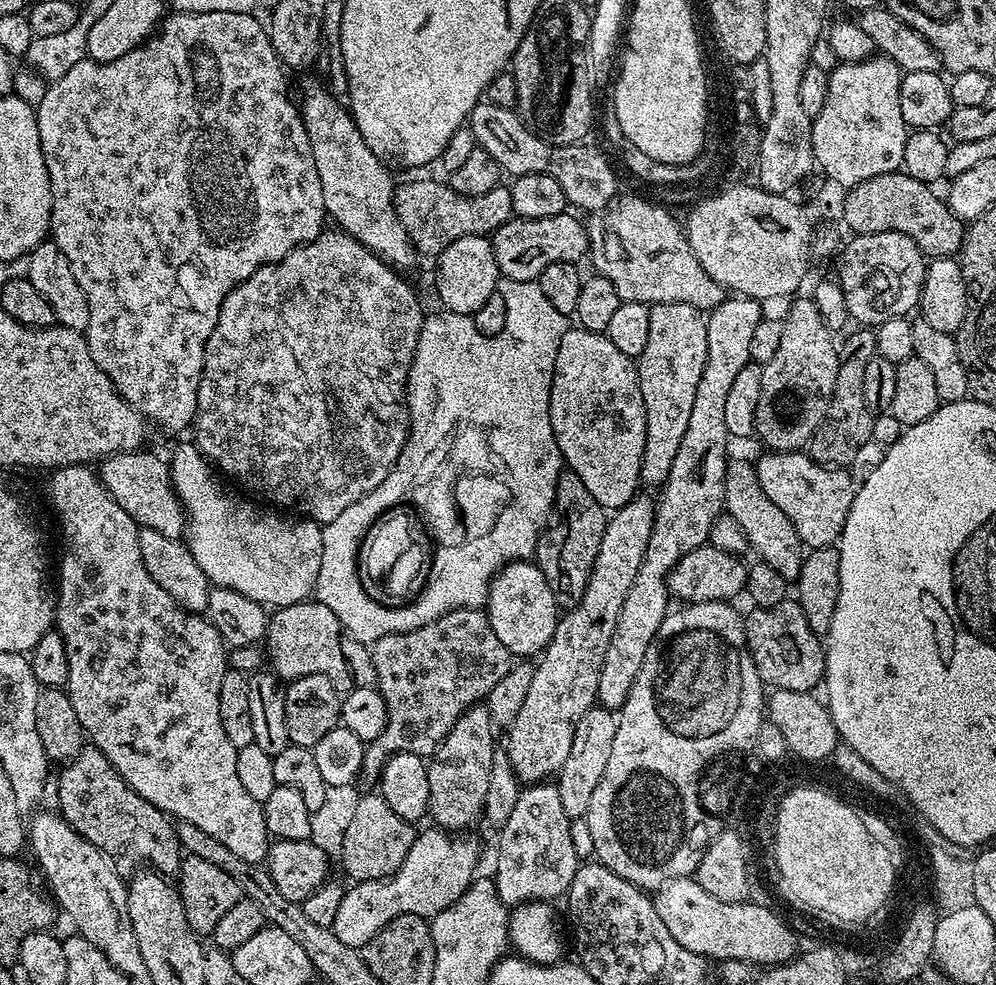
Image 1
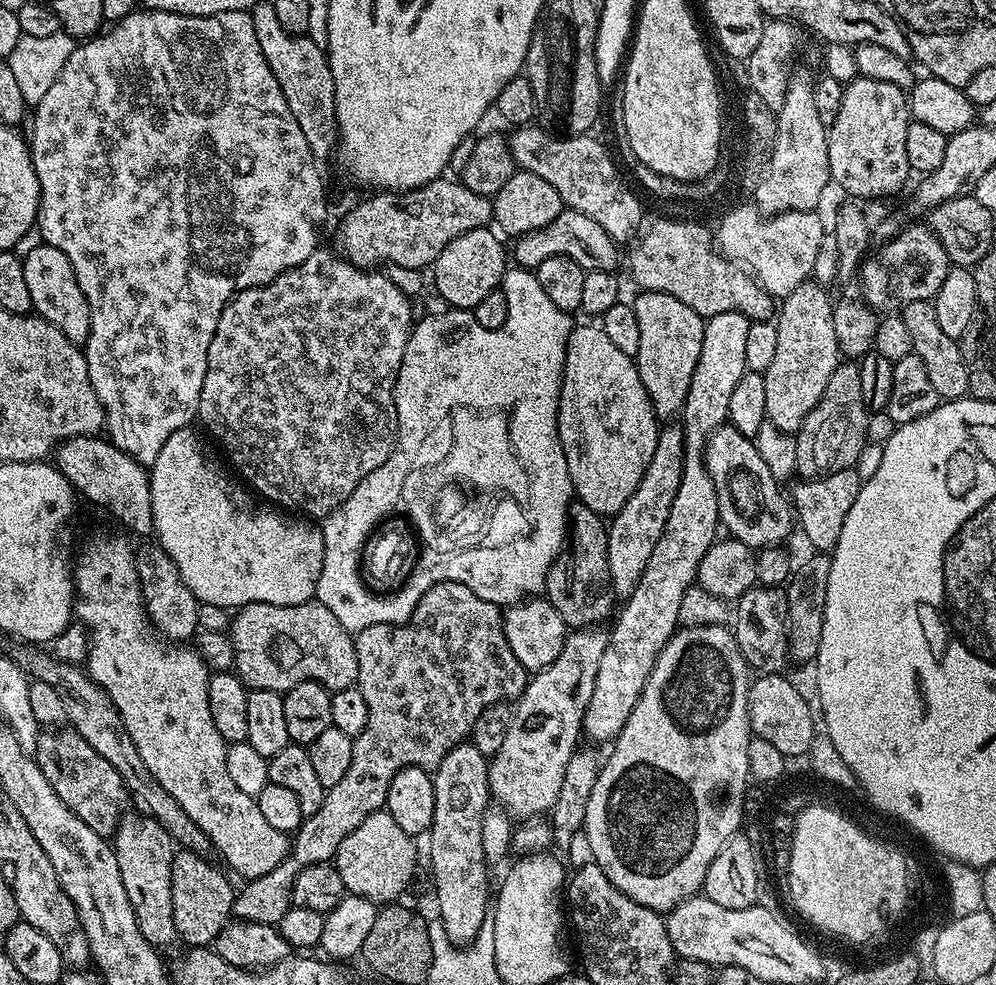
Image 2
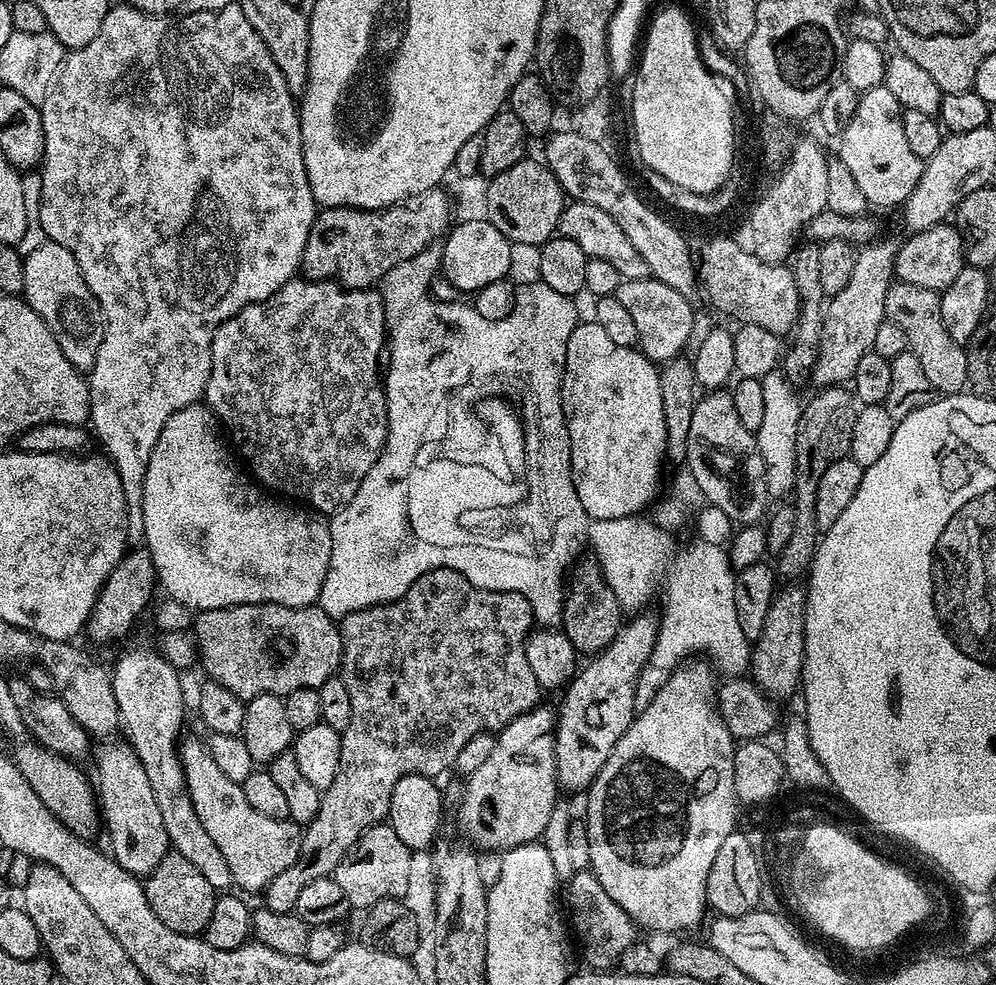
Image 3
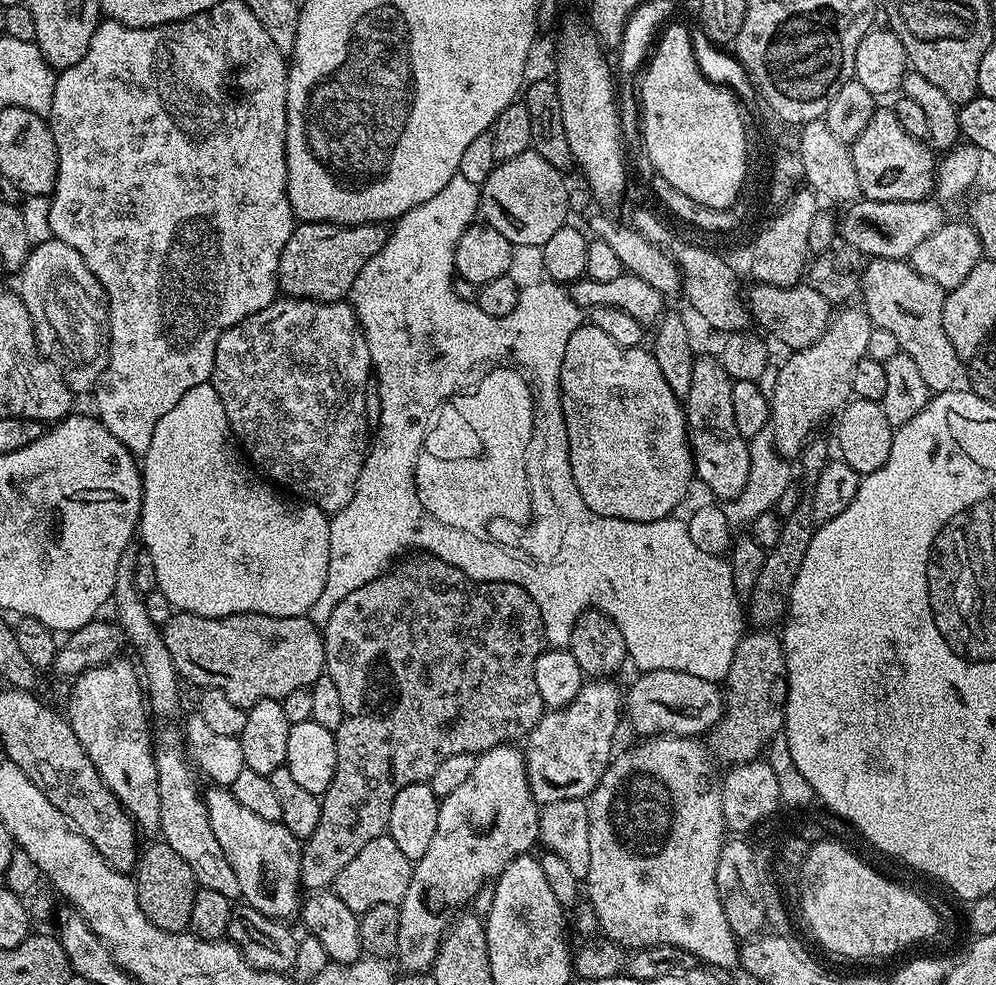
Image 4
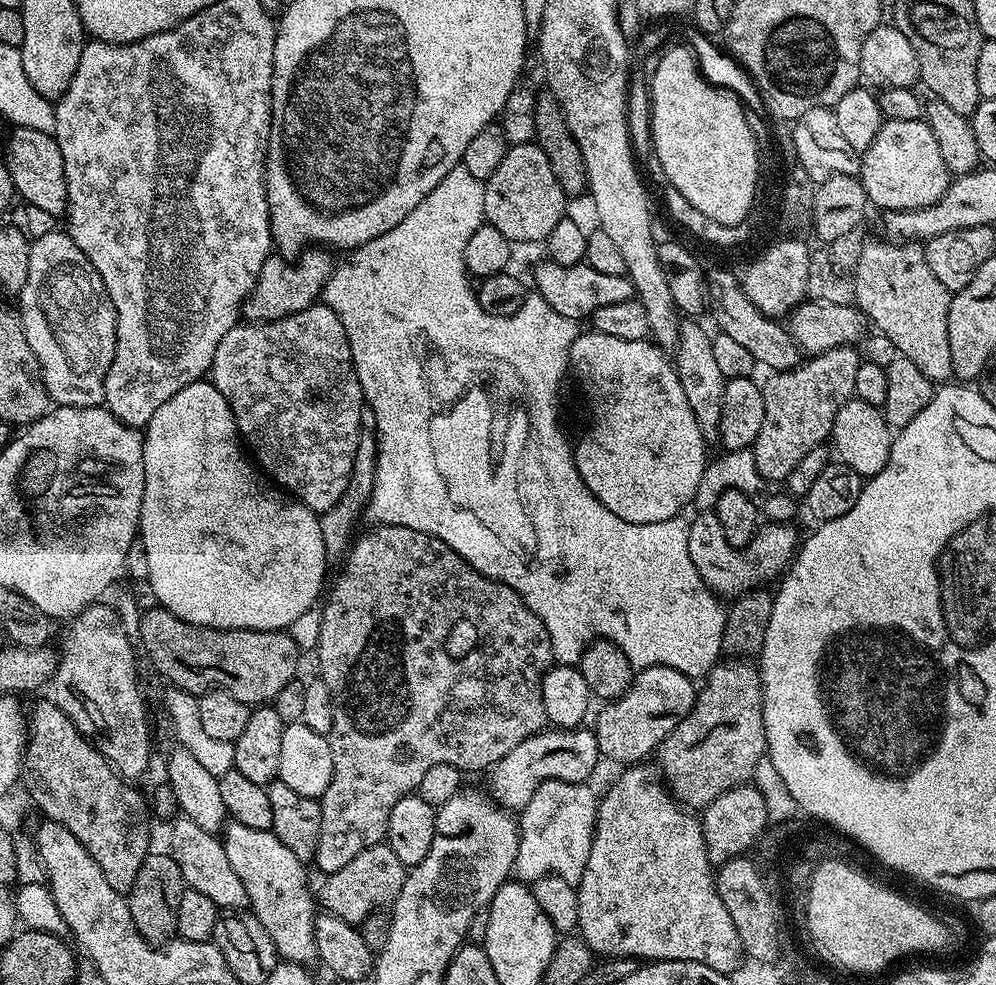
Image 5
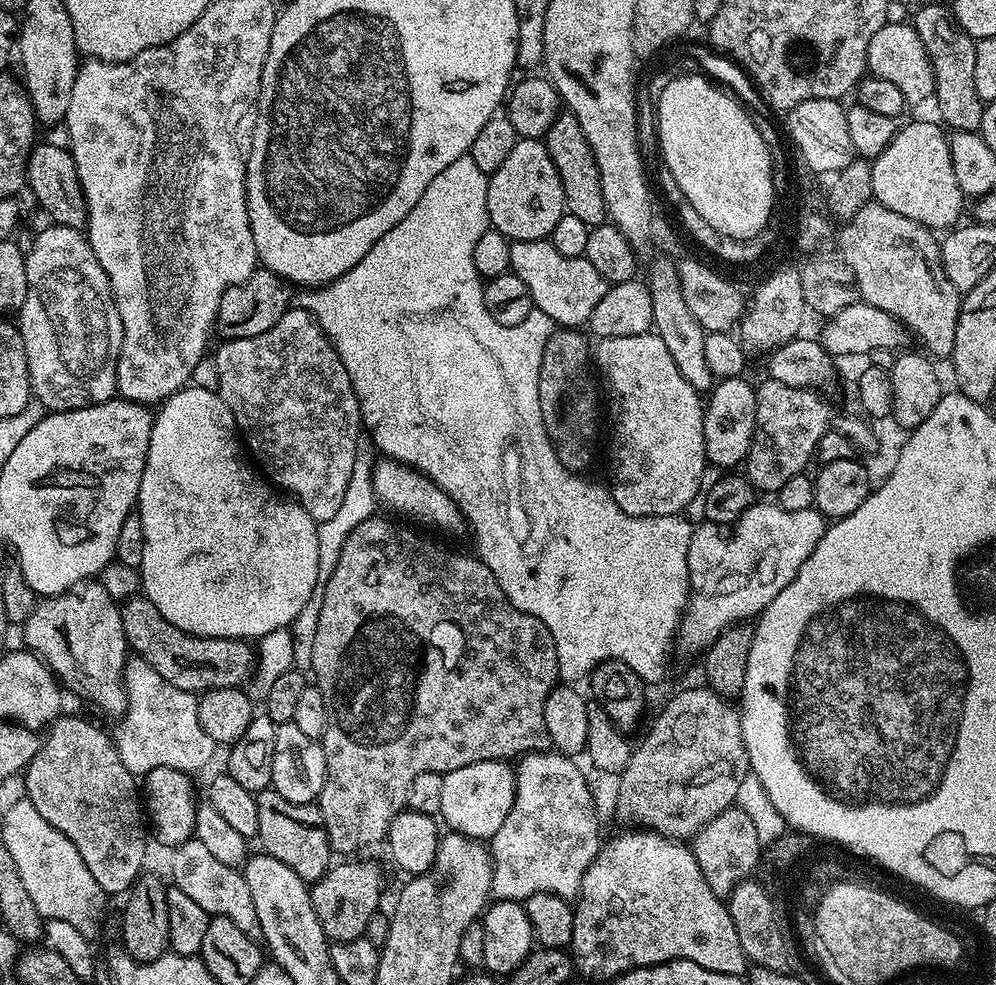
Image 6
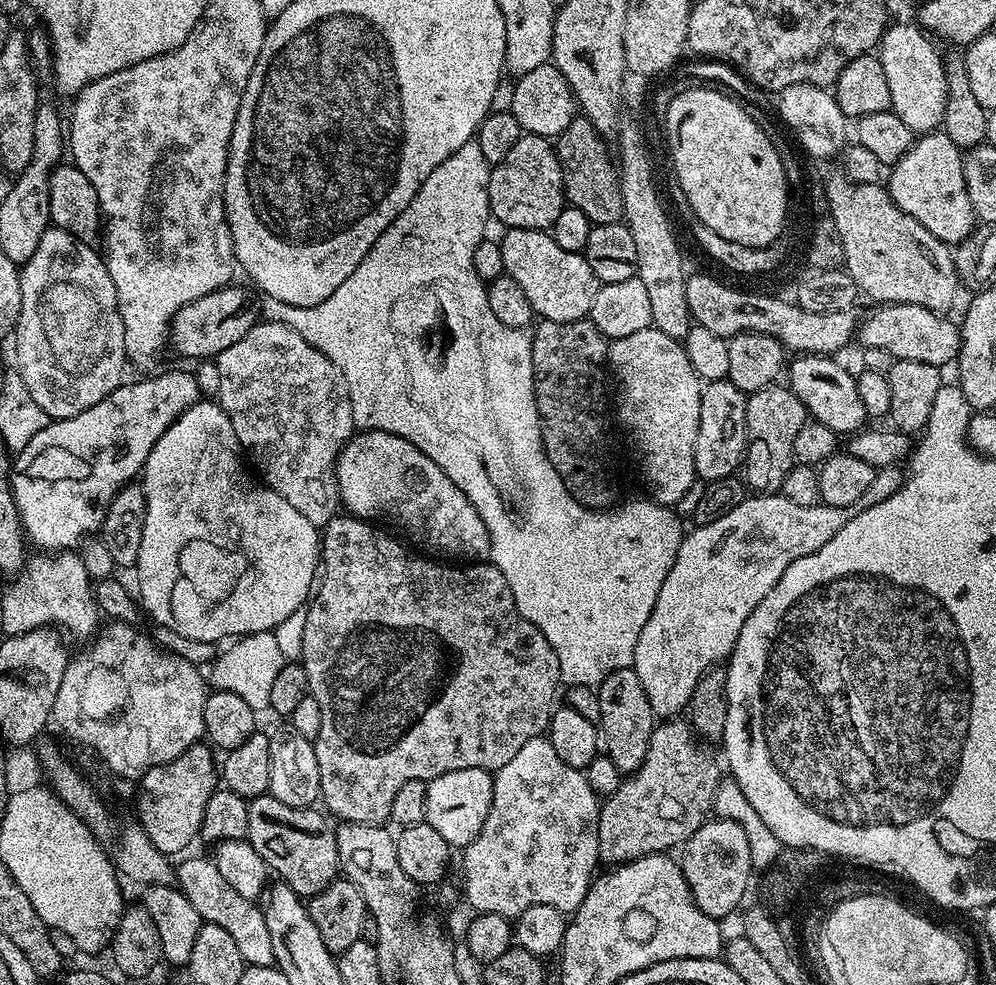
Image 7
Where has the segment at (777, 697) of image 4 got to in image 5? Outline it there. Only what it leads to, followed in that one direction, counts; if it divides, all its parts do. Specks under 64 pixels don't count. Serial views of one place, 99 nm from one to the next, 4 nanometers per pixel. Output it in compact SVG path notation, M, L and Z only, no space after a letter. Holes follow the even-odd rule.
M744 658L717 663L703 684L697 691L696 705L666 734L654 753L665 785L689 810L703 810L726 790L749 783L768 746L760 705L760 670L755 663Z

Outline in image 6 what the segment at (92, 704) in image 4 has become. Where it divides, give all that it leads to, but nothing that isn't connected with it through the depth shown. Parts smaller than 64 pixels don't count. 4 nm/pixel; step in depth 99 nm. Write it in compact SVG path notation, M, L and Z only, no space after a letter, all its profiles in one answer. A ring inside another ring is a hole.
M88 582L79 591L41 599L36 609L24 619L22 631L28 643L25 645L51 668L67 691L69 688L74 695L101 708L108 716L119 718L124 715L128 709L124 664L130 658L130 649L122 630L120 604L99 582Z

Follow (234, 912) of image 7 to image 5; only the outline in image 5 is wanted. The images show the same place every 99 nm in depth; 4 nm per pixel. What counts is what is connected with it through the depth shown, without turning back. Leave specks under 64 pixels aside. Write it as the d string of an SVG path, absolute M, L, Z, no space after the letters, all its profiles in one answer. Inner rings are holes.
M185 818L173 819L172 848L170 854L178 862L182 870L182 878L187 887L198 890L198 894L206 894L210 902L214 902L221 910L244 910L248 908L246 886L234 874L234 866L226 858L224 841L217 835L207 833L201 826Z

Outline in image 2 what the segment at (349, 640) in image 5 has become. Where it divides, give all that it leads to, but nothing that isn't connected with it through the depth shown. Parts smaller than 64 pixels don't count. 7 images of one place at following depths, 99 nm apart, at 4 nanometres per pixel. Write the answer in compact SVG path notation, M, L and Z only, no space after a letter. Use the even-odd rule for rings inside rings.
M447 580L430 586L430 590L426 590L426 594L422 596L416 609L412 611L412 616L408 619L408 623L366 626L366 630L355 633L354 643L356 657L358 658L358 674L356 675L355 687L359 688L362 698L366 698L366 710L368 711L366 730L362 730L362 734L358 734L353 739L350 766L346 769L346 775L342 778L342 782L338 782L335 786L325 791L322 810L318 810L318 814L307 817L304 823L301 824L300 829L294 834L294 851L291 853L290 858L285 860L283 864L279 864L274 870L270 870L270 874L262 874L258 878L247 881L243 885L245 888L236 892L236 897L232 903L232 916L237 920L273 926L279 925L280 920L288 913L292 904L292 882L296 878L298 869L305 868L311 864L329 863L335 857L342 840L352 830L358 830L358 826L362 826L362 822L366 822L366 818L370 818L370 814L381 811L387 805L388 787L394 778L394 774L398 774L398 770L403 768L436 769L442 762L442 758L446 758L446 754L450 754L450 750L454 750L454 746L465 743L471 737L474 722L478 722L478 716L484 710L490 707L491 704L515 701L524 693L524 688L530 679L530 674L522 666L522 662L518 662L518 658L514 658L514 650L510 650L510 642L506 642L504 612L501 605L490 602L486 598L478 598L478 594L474 594L474 590L462 586L459 582Z

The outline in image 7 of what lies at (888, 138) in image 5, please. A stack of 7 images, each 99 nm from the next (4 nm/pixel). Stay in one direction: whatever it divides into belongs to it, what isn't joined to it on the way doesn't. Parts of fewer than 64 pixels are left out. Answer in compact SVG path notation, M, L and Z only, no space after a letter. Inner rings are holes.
M937 130L921 135L898 163L891 165L886 176L886 187L896 203L910 218L922 222L934 238L955 246L971 236L978 221L966 194L964 152L944 131Z

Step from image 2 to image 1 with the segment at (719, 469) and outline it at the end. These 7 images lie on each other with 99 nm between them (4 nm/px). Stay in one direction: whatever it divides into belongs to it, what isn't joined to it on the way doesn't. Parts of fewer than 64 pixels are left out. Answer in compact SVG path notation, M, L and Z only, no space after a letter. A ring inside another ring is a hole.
M750 459L736 460L729 463L724 479L724 506L727 515L742 526L742 532L748 538L748 547L754 553L757 552L759 559L763 563L774 566L778 574L789 582L799 581L800 571L804 565L806 549L802 538L798 538L798 530L794 530L794 522L766 498L766 490L762 490L762 482L758 480L756 465Z

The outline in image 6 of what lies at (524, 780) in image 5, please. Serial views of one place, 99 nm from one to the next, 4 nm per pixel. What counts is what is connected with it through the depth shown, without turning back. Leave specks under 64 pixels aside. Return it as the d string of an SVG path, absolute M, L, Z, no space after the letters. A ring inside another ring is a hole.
M487 760L462 766L458 770L443 773L442 806L439 819L451 831L461 832L472 840L491 841L494 834L506 822L510 806L514 806L516 774L513 765L506 760Z

